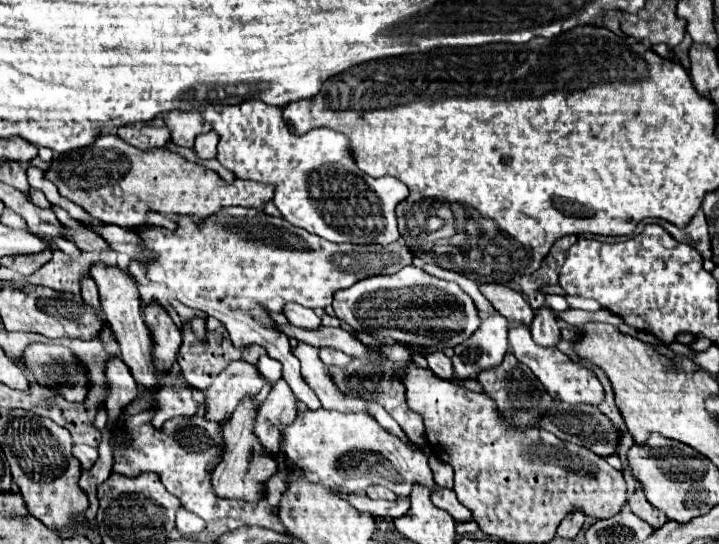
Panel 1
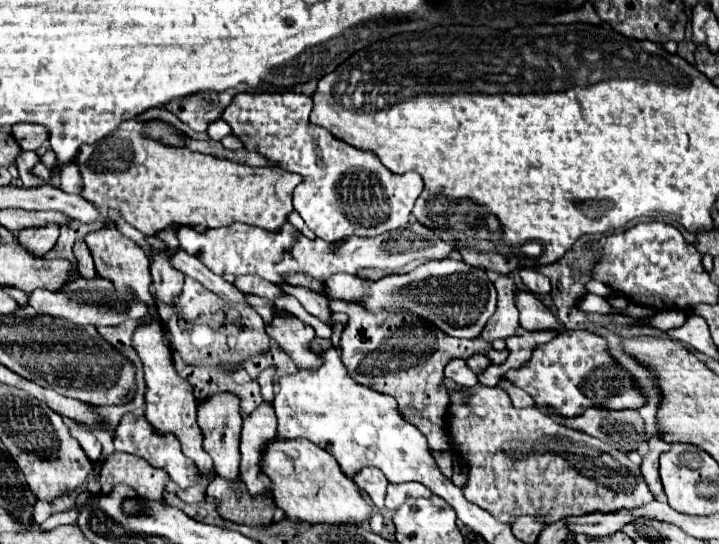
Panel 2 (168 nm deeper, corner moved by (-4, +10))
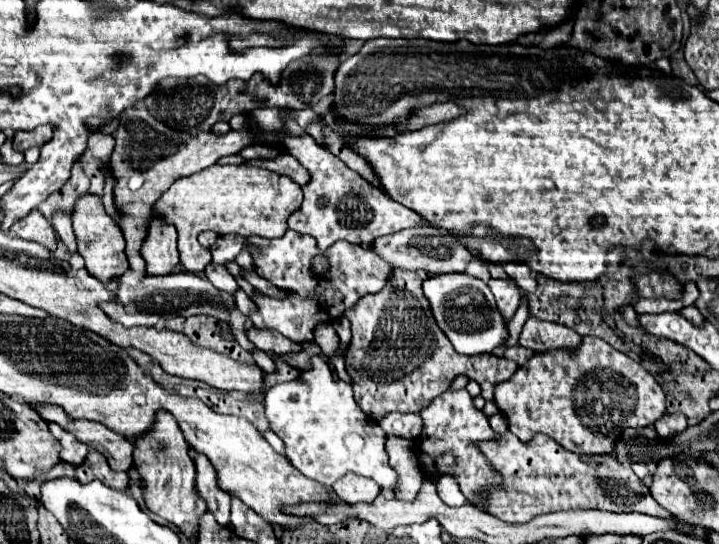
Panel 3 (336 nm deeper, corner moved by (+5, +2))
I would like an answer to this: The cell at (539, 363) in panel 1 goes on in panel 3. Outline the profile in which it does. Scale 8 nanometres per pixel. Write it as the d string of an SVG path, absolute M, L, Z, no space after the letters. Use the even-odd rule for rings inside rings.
M583 337L583 343L579 349L567 353L567 351L547 351L547 353L535 353L523 367L517 369L517 373L509 379L509 381L503 381L497 385L495 389L495 405L499 407L499 411L507 417L507 423L509 423L509 431L513 435L517 435L521 441L531 441L533 435L537 433L545 433L549 437L553 437L561 447L569 449L571 453L583 453L583 455L613 455L615 451L615 441L619 441L621 433L629 427L649 427L653 425L659 417L665 415L665 393L661 389L661 385L655 381L653 375L649 375L647 369L643 369L637 361L629 359L625 353L613 349L609 343L605 343L603 339L599 337Z

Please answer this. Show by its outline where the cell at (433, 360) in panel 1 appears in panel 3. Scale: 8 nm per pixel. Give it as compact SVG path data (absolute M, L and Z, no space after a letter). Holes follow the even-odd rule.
M465 389L445 391L441 397L435 397L425 409L421 409L419 415L423 419L423 433L415 443L415 451L421 471L431 481L437 481L441 475L453 475L459 483L461 493L471 505L473 497L477 495L477 489L501 487L501 477L493 473L493 467L479 449L481 441L497 439L497 435L489 427L489 419L473 405L473 399Z

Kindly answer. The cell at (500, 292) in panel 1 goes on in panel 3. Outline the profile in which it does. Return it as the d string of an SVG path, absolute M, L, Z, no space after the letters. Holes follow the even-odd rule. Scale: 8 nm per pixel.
M529 317L527 325L523 325L519 343L535 353L547 353L551 349L577 349L581 345L581 335L565 325L557 325L553 321L539 321Z

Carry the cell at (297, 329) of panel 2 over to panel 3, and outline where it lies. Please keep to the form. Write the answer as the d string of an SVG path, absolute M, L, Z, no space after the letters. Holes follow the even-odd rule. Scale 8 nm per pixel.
M291 229L277 241L261 241L261 237L247 237L245 245L257 247L257 253L249 253L253 257L257 275L287 293L287 297L277 299L255 291L251 295L251 301L257 305L257 311L249 313L247 317L253 321L255 327L275 329L297 343L313 341L313 329L319 323L333 323L363 295L377 293L385 285L385 281L389 281L391 273L391 267L385 265L385 261L381 261L377 253L367 251L361 245L337 241L337 245L331 245L327 251L321 251L317 249L313 237L299 235ZM317 255L323 255L329 261L325 273L317 273L313 269L313 259Z

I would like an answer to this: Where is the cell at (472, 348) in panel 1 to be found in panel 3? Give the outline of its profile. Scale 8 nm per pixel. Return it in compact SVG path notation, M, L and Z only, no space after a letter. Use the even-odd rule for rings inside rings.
M489 279L489 287L495 295L495 301L497 301L497 307L501 311L501 315L509 321L517 307L521 305L521 291L515 283L507 281L507 279Z

